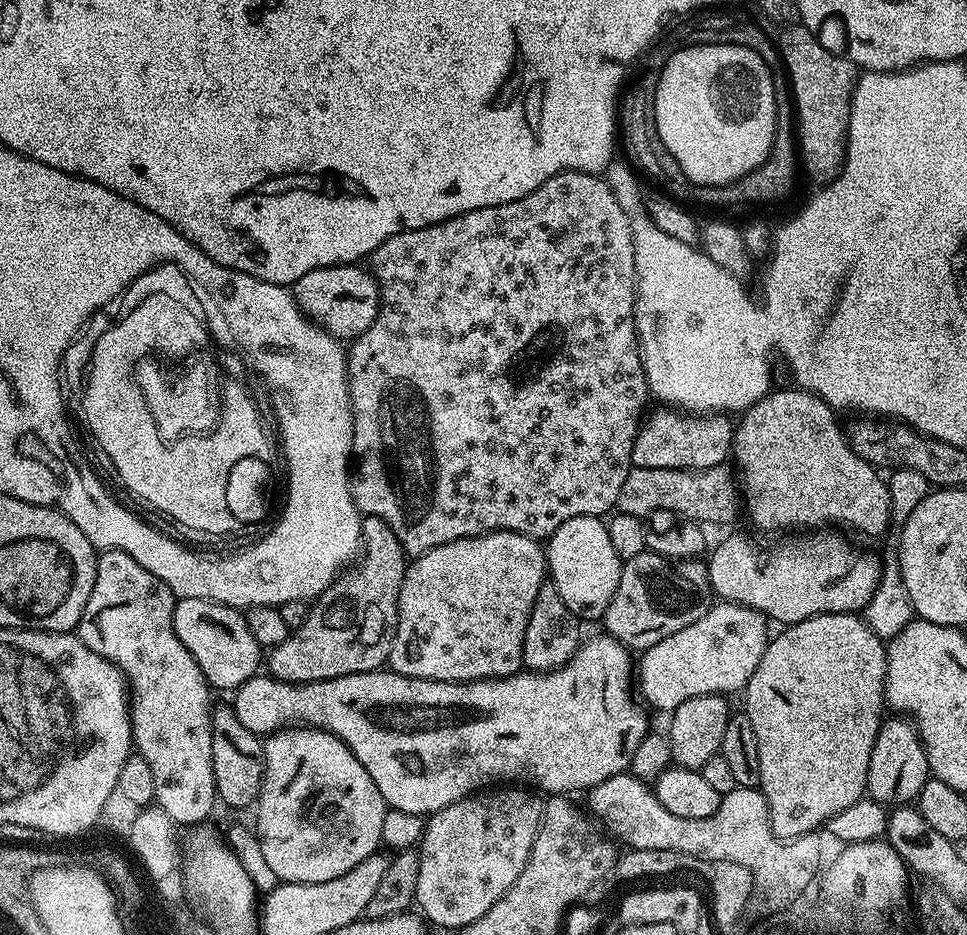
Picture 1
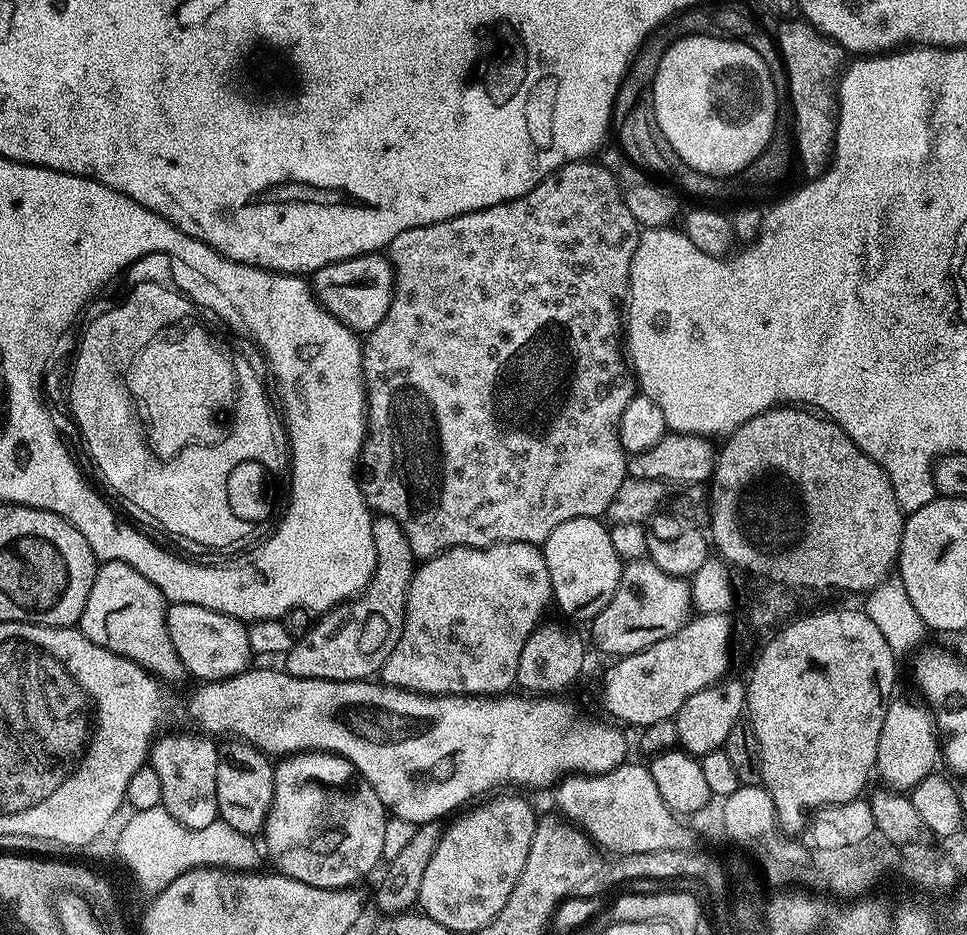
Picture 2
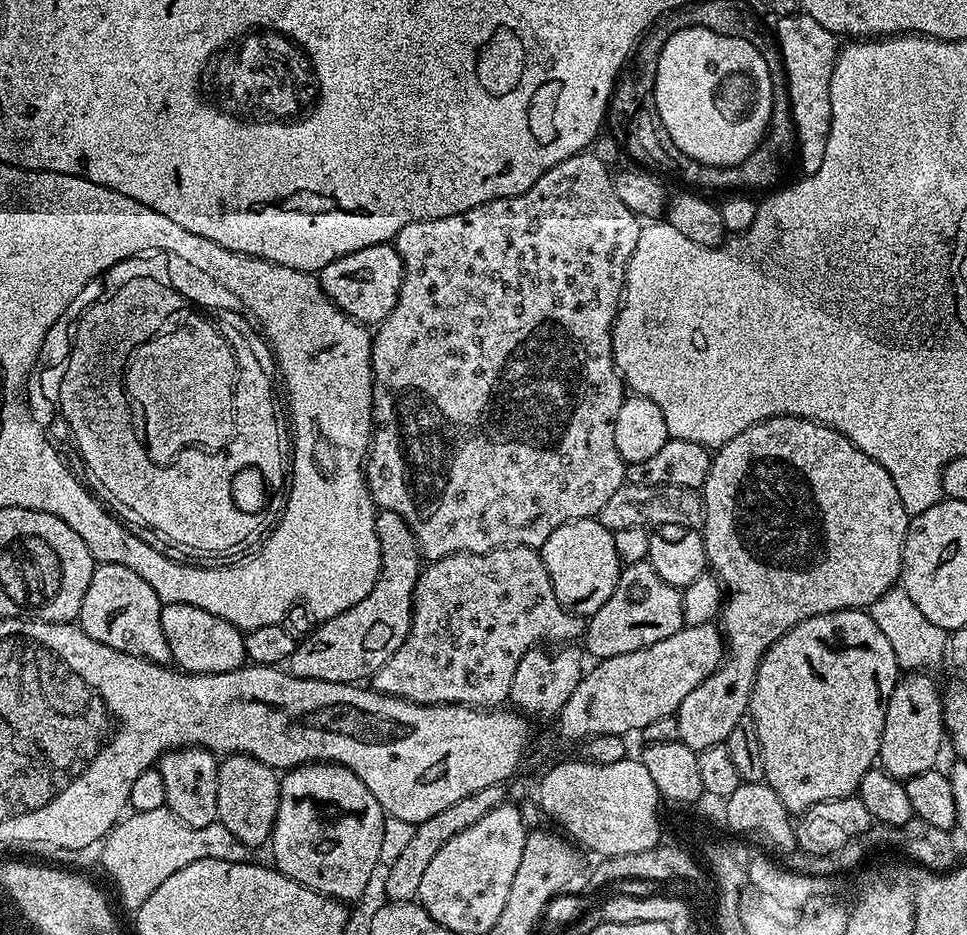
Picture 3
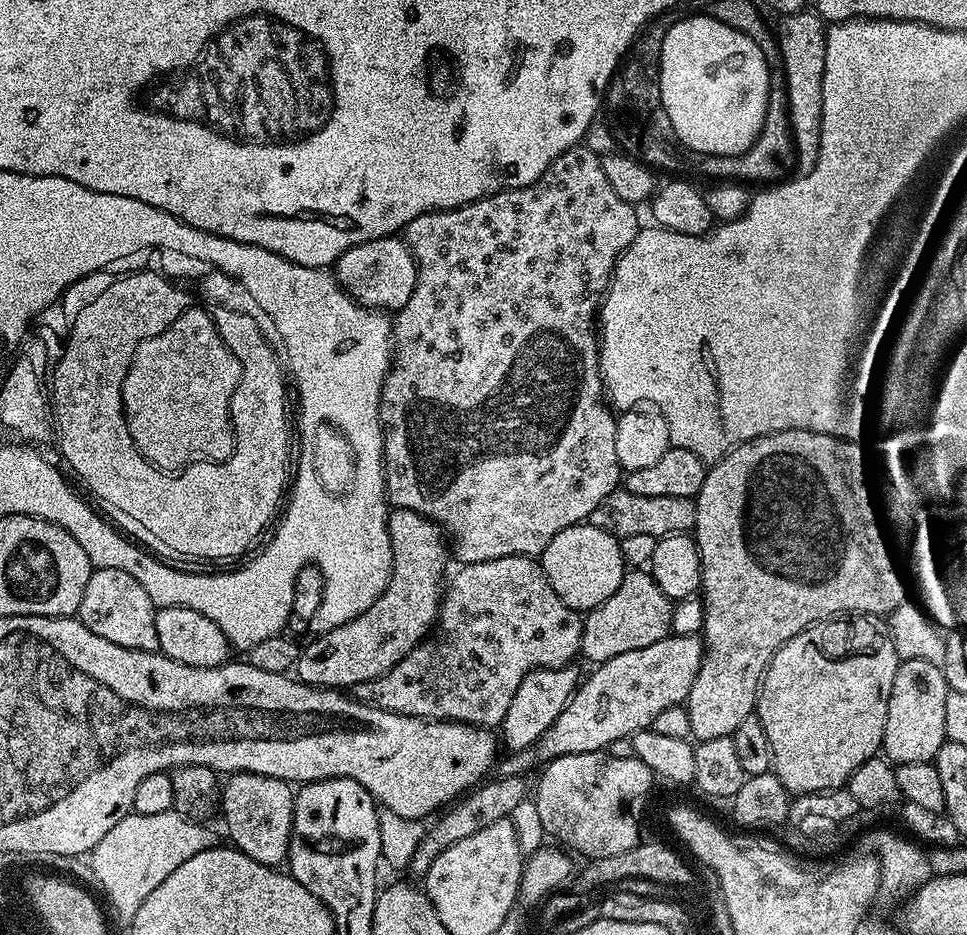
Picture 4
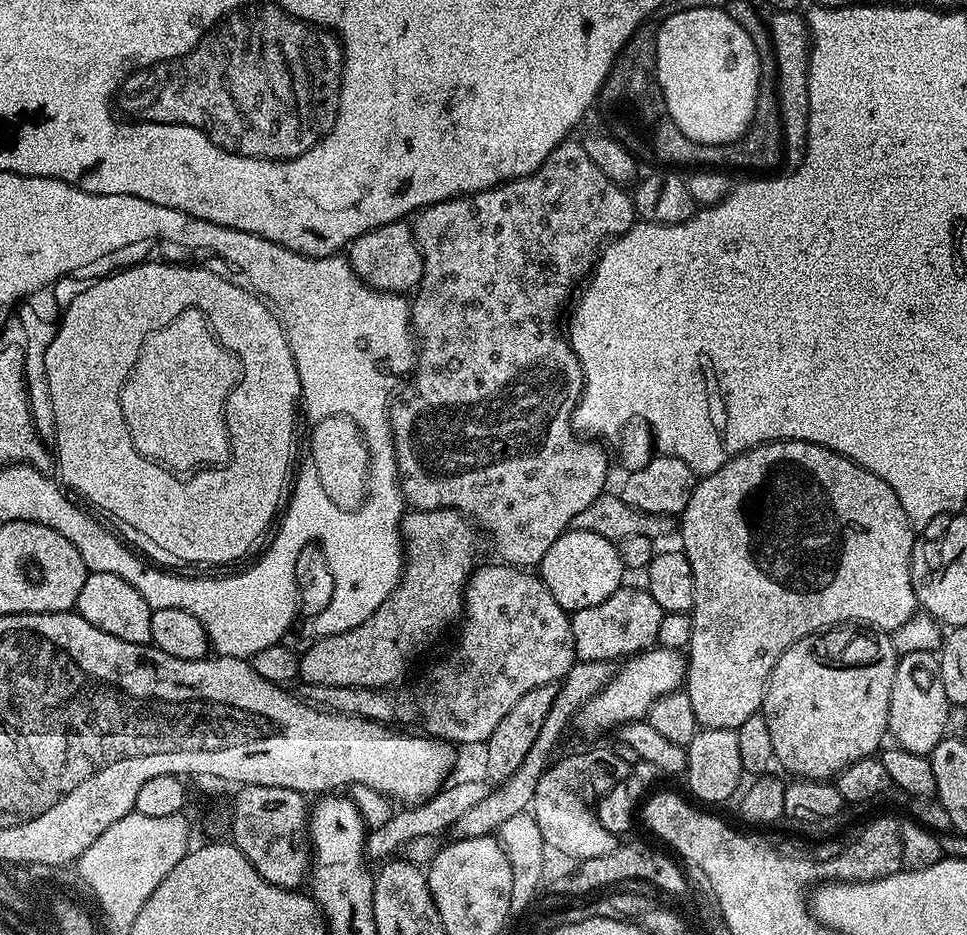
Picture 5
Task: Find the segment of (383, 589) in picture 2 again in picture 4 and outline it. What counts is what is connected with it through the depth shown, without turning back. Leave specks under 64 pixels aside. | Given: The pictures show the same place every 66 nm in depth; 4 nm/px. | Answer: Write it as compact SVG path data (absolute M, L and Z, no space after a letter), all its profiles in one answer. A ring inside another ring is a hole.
M392 508L388 513L388 534L390 536L390 550L392 551L392 573L388 579L386 590L382 590L382 594L378 598L378 602L374 602L374 606L370 606L370 610L366 610L362 614L358 614L358 618L354 618L350 622L346 622L342 626L338 626L329 632L321 632L308 645L304 644L299 660L294 667L295 679L299 680L301 684L310 684L322 688L335 688L337 690L347 689L349 686L357 684L358 682L366 682L373 680L379 676L383 676L385 672L389 672L395 664L397 664L402 657L410 654L410 650L415 648L421 640L425 639L431 633L435 623L436 617L440 614L440 597L442 595L442 585L446 580L446 571L444 572L444 563L450 560L450 552L446 547L445 537L442 535L441 529L432 521L427 520L424 516L414 514L414 510L406 510L405 508Z

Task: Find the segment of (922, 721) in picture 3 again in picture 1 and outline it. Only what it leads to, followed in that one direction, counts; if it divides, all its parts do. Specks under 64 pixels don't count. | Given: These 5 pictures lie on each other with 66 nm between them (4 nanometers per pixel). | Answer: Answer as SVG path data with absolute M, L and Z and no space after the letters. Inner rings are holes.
M908 718L885 719L878 730L874 750L870 754L867 795L885 806L904 806L919 797L922 786L930 778L928 759L915 724Z

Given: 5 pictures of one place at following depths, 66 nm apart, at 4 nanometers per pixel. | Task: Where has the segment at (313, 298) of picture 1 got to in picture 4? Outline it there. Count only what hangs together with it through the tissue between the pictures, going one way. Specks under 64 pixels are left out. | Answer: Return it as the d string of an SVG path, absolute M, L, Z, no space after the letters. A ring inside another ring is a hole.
M399 235L374 238L346 250L336 259L334 275L340 287L364 307L373 310L398 310L410 302L416 281L416 263L412 251Z

